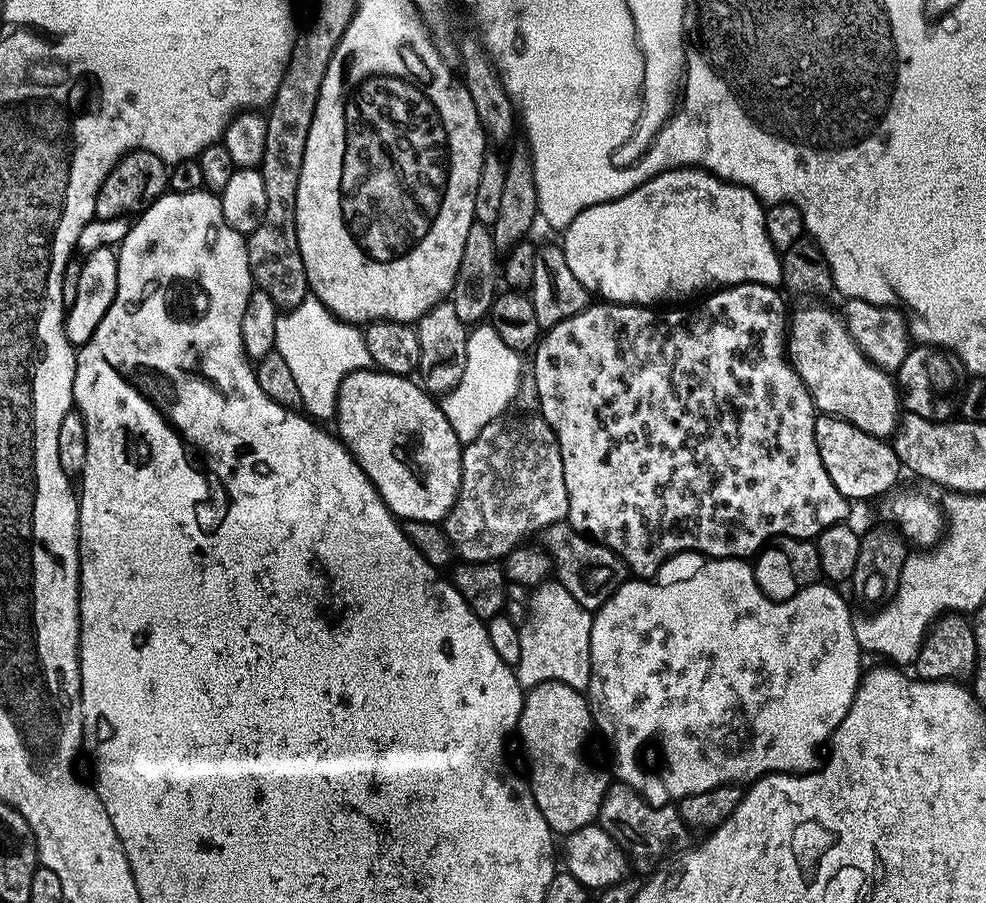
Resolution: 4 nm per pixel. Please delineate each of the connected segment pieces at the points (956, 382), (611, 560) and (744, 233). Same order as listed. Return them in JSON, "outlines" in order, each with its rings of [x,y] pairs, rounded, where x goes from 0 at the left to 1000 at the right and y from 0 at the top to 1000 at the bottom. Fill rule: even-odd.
{"outlines":[[[[933,379],[930,385],[929,382],[922,384],[915,405],[907,413],[907,420],[920,455],[931,458],[931,463],[954,467],[965,466],[973,457],[978,431],[983,423],[978,402],[968,391],[940,379]]],[[[575,578],[560,580],[553,586],[550,602],[560,617],[563,641],[574,653],[578,653],[578,658],[582,658],[582,667],[594,674],[610,673],[635,641],[635,626],[628,616],[623,615],[614,602],[606,602],[603,598],[582,588]]],[[[682,186],[678,190],[668,190],[663,197],[659,197],[654,204],[648,204],[639,215],[635,215],[626,221],[615,224],[608,230],[595,230],[578,248],[571,254],[570,274],[574,281],[574,290],[586,312],[598,326],[610,323],[614,333],[623,337],[648,337],[650,339],[673,339],[676,332],[698,332],[709,323],[717,324],[719,321],[729,321],[744,315],[778,315],[787,317],[795,309],[795,295],[792,280],[781,268],[777,259],[777,246],[775,245],[776,227],[761,212],[751,204],[742,204],[738,199],[729,199],[723,190],[713,186]]]]}

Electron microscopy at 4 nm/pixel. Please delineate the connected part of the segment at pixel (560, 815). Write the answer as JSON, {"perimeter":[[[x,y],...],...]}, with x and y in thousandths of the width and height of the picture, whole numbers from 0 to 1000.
{"perimeter":[[[549,757],[547,762],[534,763],[525,816],[531,823],[531,837],[535,841],[533,859],[542,888],[546,888],[546,897],[550,897],[550,906],[554,906],[561,922],[575,924],[608,909],[619,860],[592,834],[596,810],[601,806],[600,788],[587,765],[570,757]]]}

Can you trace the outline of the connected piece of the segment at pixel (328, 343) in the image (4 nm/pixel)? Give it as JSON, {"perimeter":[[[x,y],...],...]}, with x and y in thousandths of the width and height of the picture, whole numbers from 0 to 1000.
{"perimeter":[[[313,326],[304,337],[285,344],[280,351],[279,390],[286,392],[298,414],[307,455],[322,467],[336,466],[350,421],[358,413],[378,406],[375,388],[371,388],[368,367],[362,360],[346,354],[335,342]]]}

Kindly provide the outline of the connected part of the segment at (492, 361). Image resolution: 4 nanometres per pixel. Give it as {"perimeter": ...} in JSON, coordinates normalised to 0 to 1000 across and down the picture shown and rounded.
{"perimeter":[[[488,357],[476,367],[473,379],[473,410],[454,434],[445,440],[444,446],[448,458],[452,458],[452,467],[460,472],[460,481],[465,481],[468,493],[481,489],[497,466],[505,464],[516,455],[519,442],[527,434],[527,415],[532,415],[533,403],[528,391],[522,390],[509,374],[503,372],[498,358]]]}

